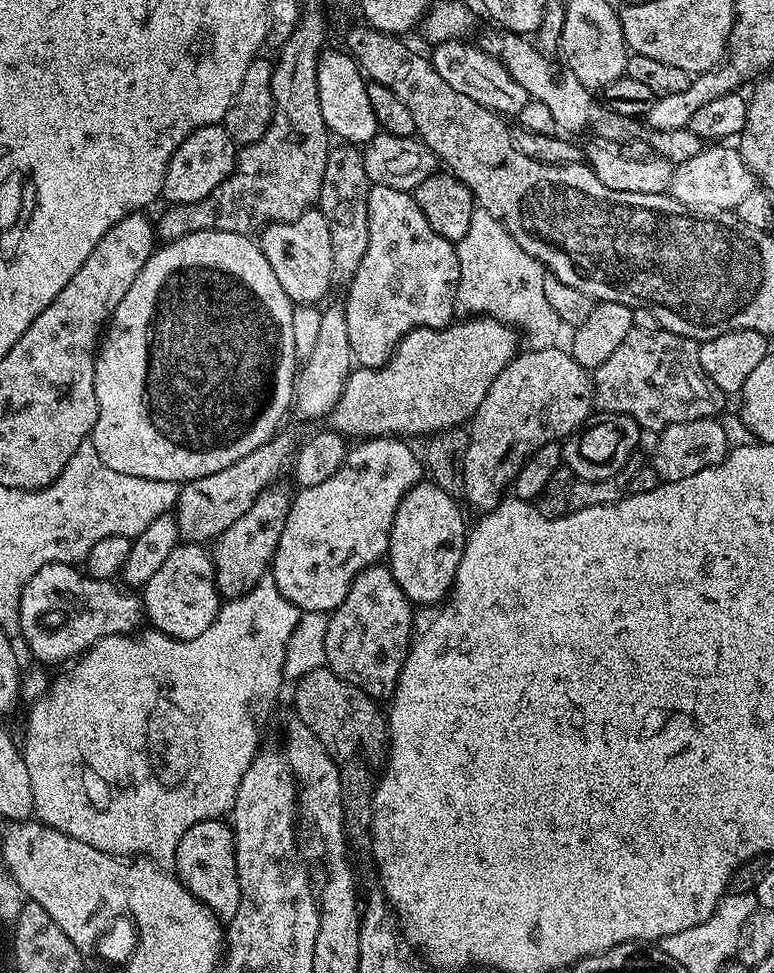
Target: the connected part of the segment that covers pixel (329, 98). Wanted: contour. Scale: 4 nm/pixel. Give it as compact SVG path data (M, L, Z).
M324 50L314 65L314 71L316 71L314 83L318 102L322 106L322 118L329 133L337 141L346 144L365 146L371 142L378 133L378 125L374 118L374 106L370 106L369 81L365 73L361 72L359 64L347 51Z

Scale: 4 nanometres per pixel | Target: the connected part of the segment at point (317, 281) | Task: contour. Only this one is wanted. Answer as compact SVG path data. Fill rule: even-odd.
M319 210L306 211L288 224L269 224L259 233L258 243L293 305L316 306L325 299L323 296L327 294L328 287L334 284L334 277L330 226L326 226L326 218Z

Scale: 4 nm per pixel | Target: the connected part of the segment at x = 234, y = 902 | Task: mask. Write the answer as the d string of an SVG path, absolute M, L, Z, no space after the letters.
M223 819L203 820L190 826L190 830L182 834L182 842L178 842L174 872L186 890L194 894L194 898L198 898L198 902L202 902L221 921L230 921L234 914L238 914L240 887L236 865L236 836L232 833L231 823Z

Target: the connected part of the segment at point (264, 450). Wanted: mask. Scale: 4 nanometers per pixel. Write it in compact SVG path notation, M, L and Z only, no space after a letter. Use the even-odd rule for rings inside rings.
M278 432L258 450L246 454L246 458L238 458L238 462L226 466L226 470L187 481L181 487L174 507L181 537L188 542L212 542L230 530L230 526L234 526L234 522L238 522L238 518L242 518L242 514L254 506L258 494L262 494L281 477L282 468L285 469L291 463L295 452L296 441Z

